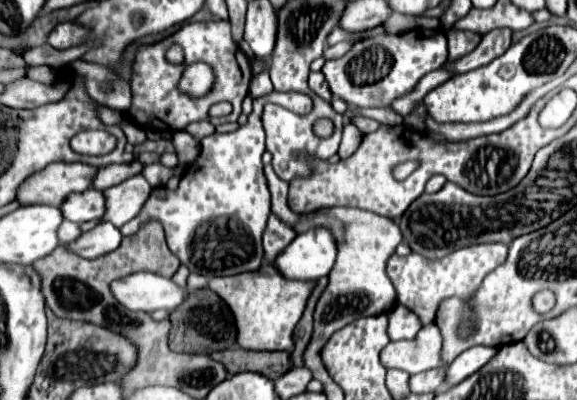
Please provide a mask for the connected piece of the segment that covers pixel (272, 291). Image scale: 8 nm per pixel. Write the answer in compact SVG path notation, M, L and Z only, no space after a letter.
M264 263L258 271L214 277L208 287L214 289L234 311L238 323L238 345L254 351L292 351L294 329L304 315L314 281L286 279L272 263Z

